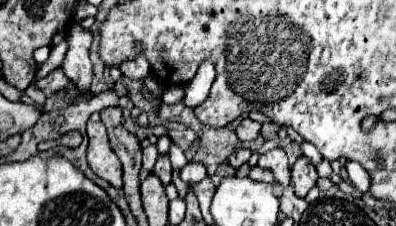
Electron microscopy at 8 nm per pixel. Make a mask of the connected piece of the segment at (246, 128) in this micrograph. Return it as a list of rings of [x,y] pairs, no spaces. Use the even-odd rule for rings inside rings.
[[[244,118],[244,120],[238,124],[238,128],[236,128],[236,136],[238,136],[242,142],[254,140],[254,138],[260,134],[260,128],[262,128],[262,124],[258,124],[258,122],[250,120],[250,118]]]

